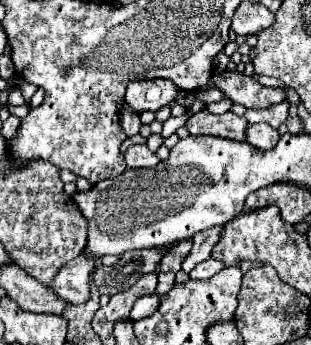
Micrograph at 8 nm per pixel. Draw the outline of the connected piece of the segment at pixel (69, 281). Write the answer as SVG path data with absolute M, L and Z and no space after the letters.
M80 254L76 260L70 260L58 270L50 284L50 290L66 302L80 304L88 300L88 276L94 266L96 260L88 260L88 256Z

